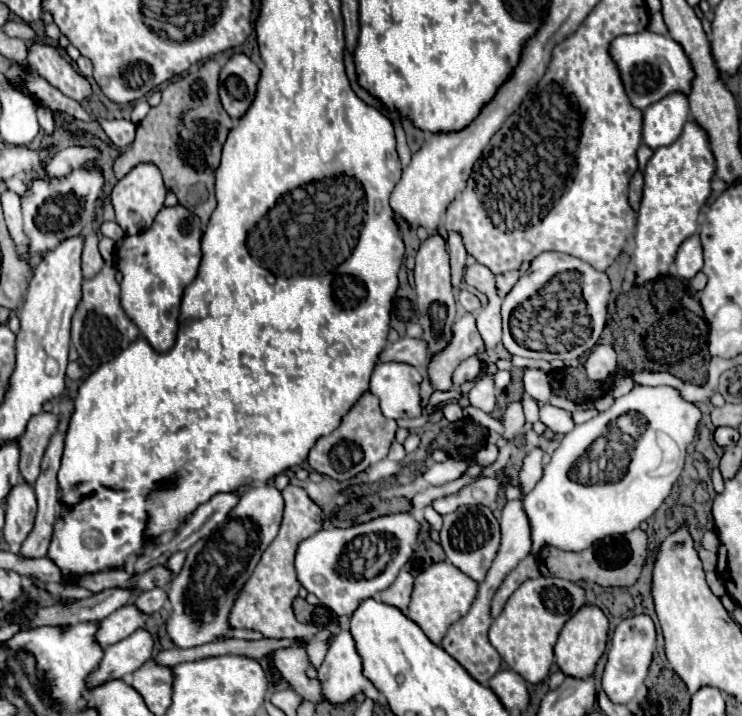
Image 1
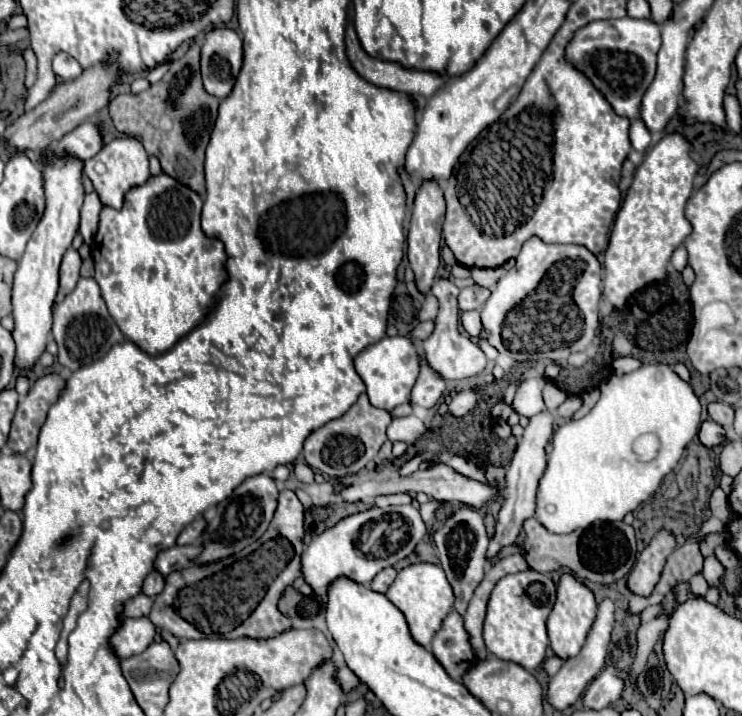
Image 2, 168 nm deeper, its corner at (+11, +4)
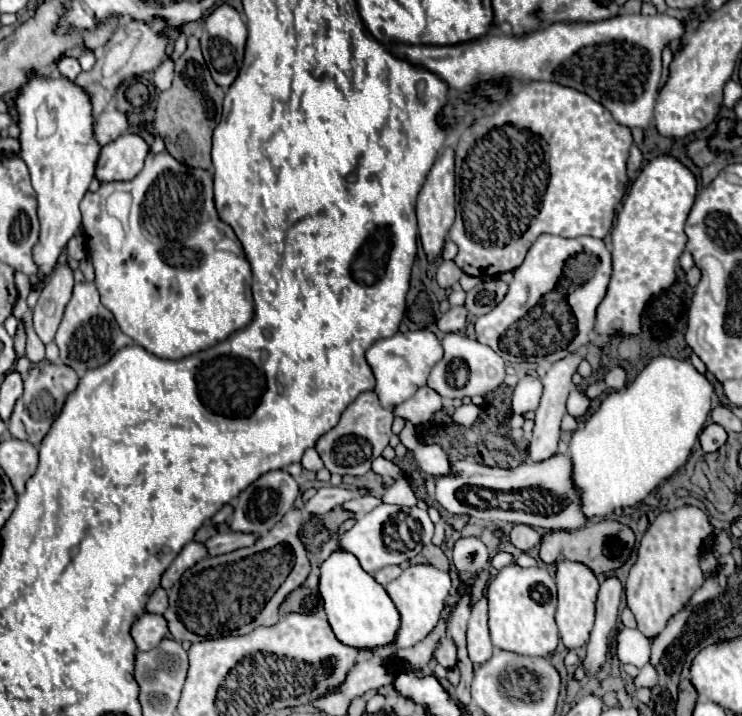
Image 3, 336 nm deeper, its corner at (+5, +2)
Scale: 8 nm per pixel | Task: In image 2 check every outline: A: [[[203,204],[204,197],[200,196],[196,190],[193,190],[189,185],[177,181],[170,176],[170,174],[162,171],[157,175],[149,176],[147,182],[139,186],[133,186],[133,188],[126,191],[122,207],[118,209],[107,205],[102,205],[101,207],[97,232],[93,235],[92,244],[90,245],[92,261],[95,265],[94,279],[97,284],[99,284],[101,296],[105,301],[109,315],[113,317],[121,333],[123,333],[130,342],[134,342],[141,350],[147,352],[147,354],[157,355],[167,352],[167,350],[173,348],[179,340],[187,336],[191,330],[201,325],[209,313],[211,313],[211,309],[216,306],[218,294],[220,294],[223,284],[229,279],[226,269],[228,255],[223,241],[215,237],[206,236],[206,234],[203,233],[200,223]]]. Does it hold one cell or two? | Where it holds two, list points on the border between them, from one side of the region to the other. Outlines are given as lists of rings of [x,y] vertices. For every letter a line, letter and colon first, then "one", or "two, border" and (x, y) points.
A: one

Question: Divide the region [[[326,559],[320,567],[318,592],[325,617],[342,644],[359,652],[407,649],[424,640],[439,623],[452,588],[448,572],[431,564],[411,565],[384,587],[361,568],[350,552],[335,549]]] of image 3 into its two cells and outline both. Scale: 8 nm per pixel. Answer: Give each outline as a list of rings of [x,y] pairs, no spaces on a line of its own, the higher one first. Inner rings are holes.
[[[335,549],[326,559],[320,567],[318,592],[337,640],[359,652],[391,649],[399,632],[401,616],[384,586],[376,582],[372,574],[367,574],[350,552]]]
[[[431,564],[411,565],[384,587],[401,616],[401,625],[392,645],[393,649],[411,648],[436,628],[452,588],[449,576],[448,572],[441,571]]]

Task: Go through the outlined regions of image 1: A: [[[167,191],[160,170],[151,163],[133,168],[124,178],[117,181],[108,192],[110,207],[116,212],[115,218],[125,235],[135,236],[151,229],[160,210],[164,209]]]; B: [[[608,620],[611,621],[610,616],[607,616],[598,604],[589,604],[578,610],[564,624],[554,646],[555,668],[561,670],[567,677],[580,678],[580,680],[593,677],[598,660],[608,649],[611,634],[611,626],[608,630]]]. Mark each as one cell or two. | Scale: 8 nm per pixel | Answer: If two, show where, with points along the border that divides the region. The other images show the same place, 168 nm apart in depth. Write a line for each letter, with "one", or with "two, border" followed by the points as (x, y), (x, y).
A: one
B: one

